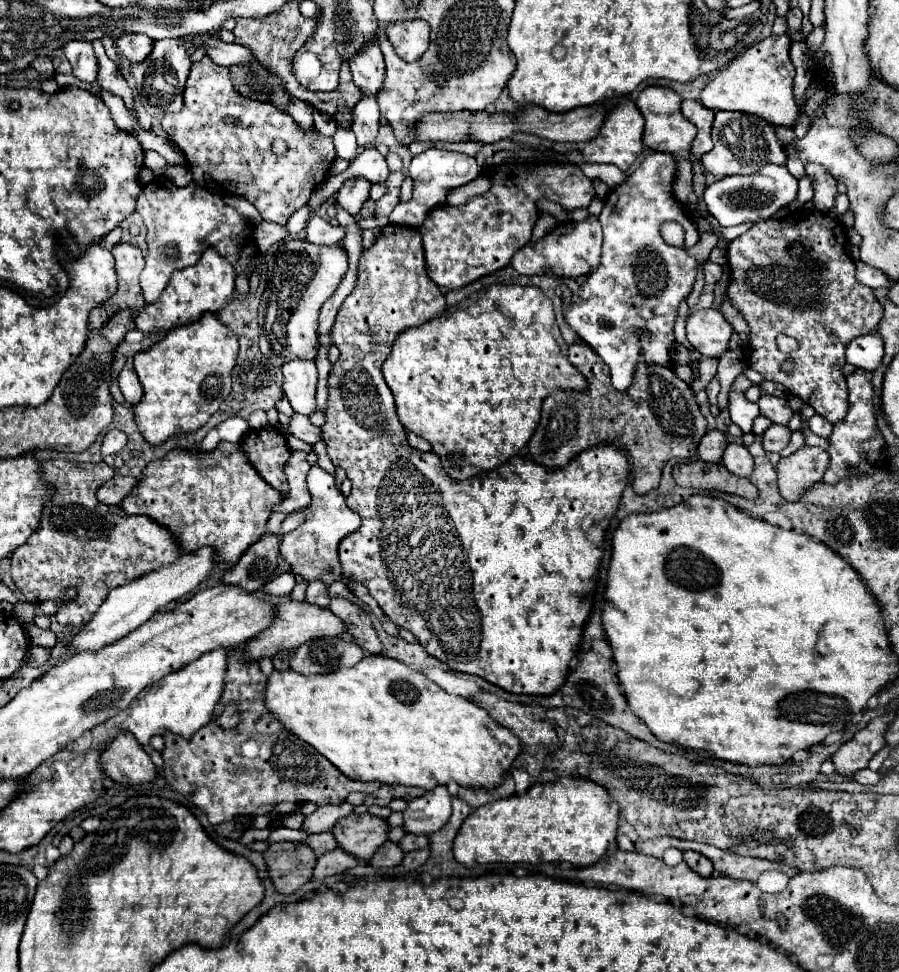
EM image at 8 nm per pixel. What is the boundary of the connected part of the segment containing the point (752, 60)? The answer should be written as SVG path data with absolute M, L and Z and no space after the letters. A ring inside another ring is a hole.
M770 34L768 38L752 44L730 64L716 72L714 78L704 84L700 92L700 102L710 110L740 110L756 114L770 124L792 126L796 122L798 106L792 96L794 64L790 60L790 36Z

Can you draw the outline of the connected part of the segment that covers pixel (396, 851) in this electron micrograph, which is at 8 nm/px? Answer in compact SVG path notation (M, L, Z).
M384 842L384 846L376 852L376 856L370 860L372 866L384 866L384 868L392 868L402 864L404 858L404 850L400 850L398 842Z

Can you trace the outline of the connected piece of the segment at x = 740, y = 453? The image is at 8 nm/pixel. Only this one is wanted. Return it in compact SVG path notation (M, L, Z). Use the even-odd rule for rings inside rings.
M728 444L724 456L722 456L722 464L732 472L732 474L738 474L738 476L744 476L748 478L752 474L752 468L754 468L754 460L752 460L752 454L748 452L746 446L742 444Z

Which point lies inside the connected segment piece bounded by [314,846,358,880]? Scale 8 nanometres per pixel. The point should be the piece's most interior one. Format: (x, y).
(335, 862)

